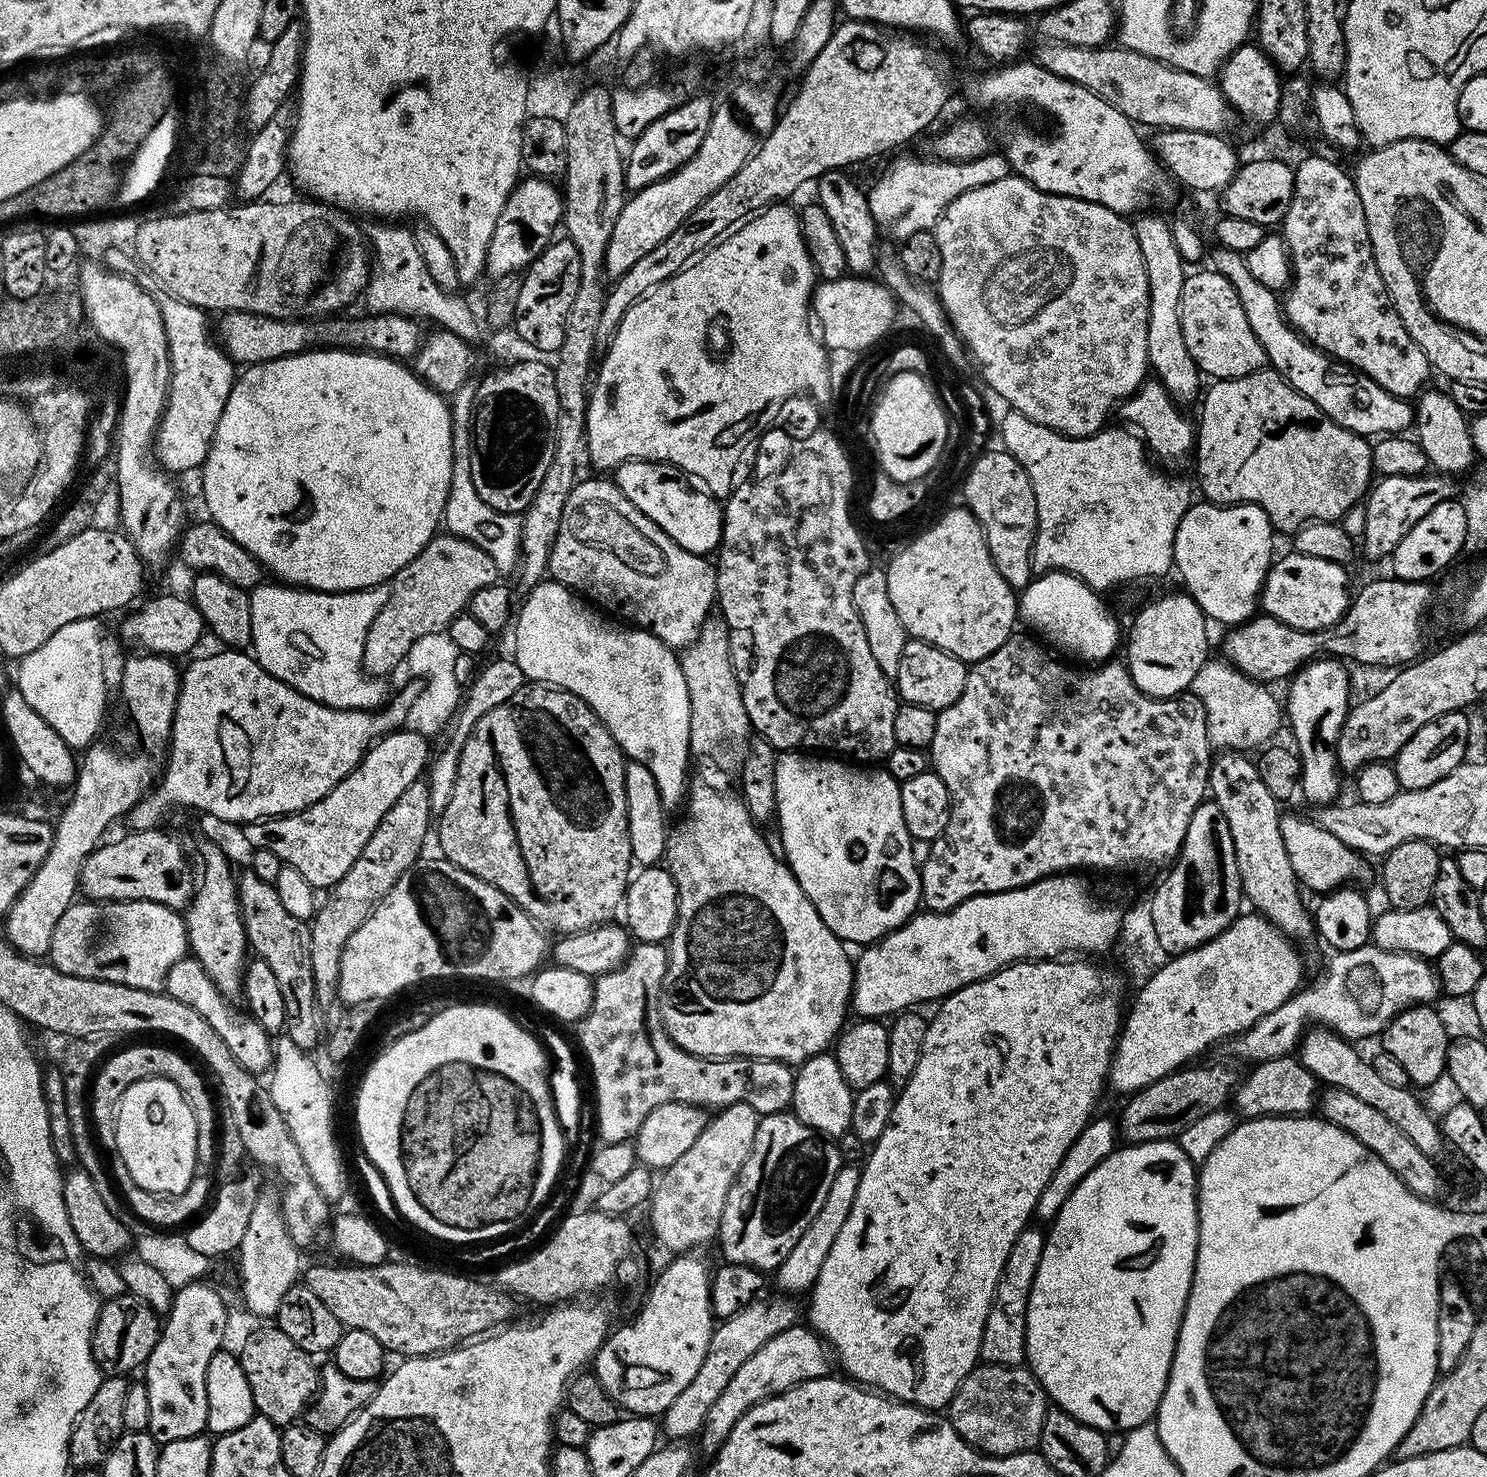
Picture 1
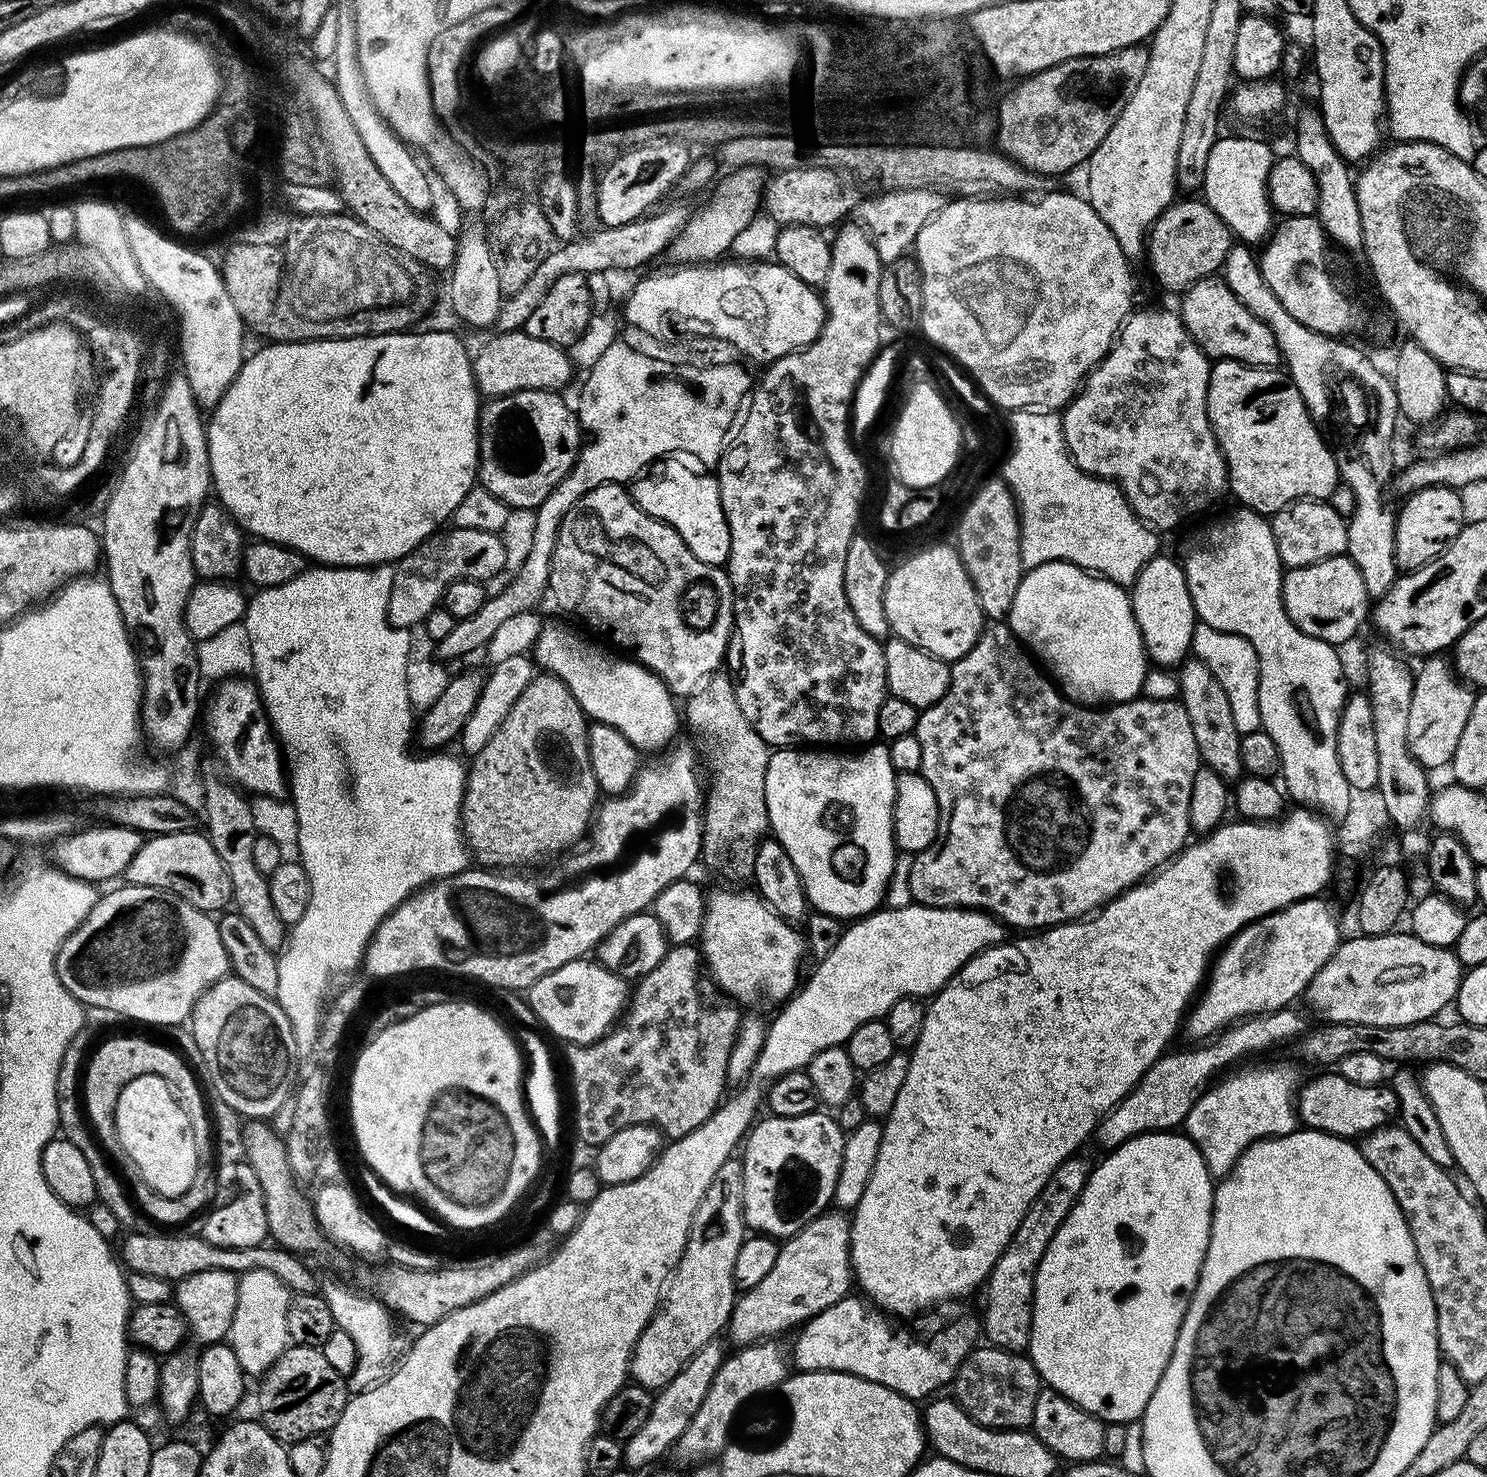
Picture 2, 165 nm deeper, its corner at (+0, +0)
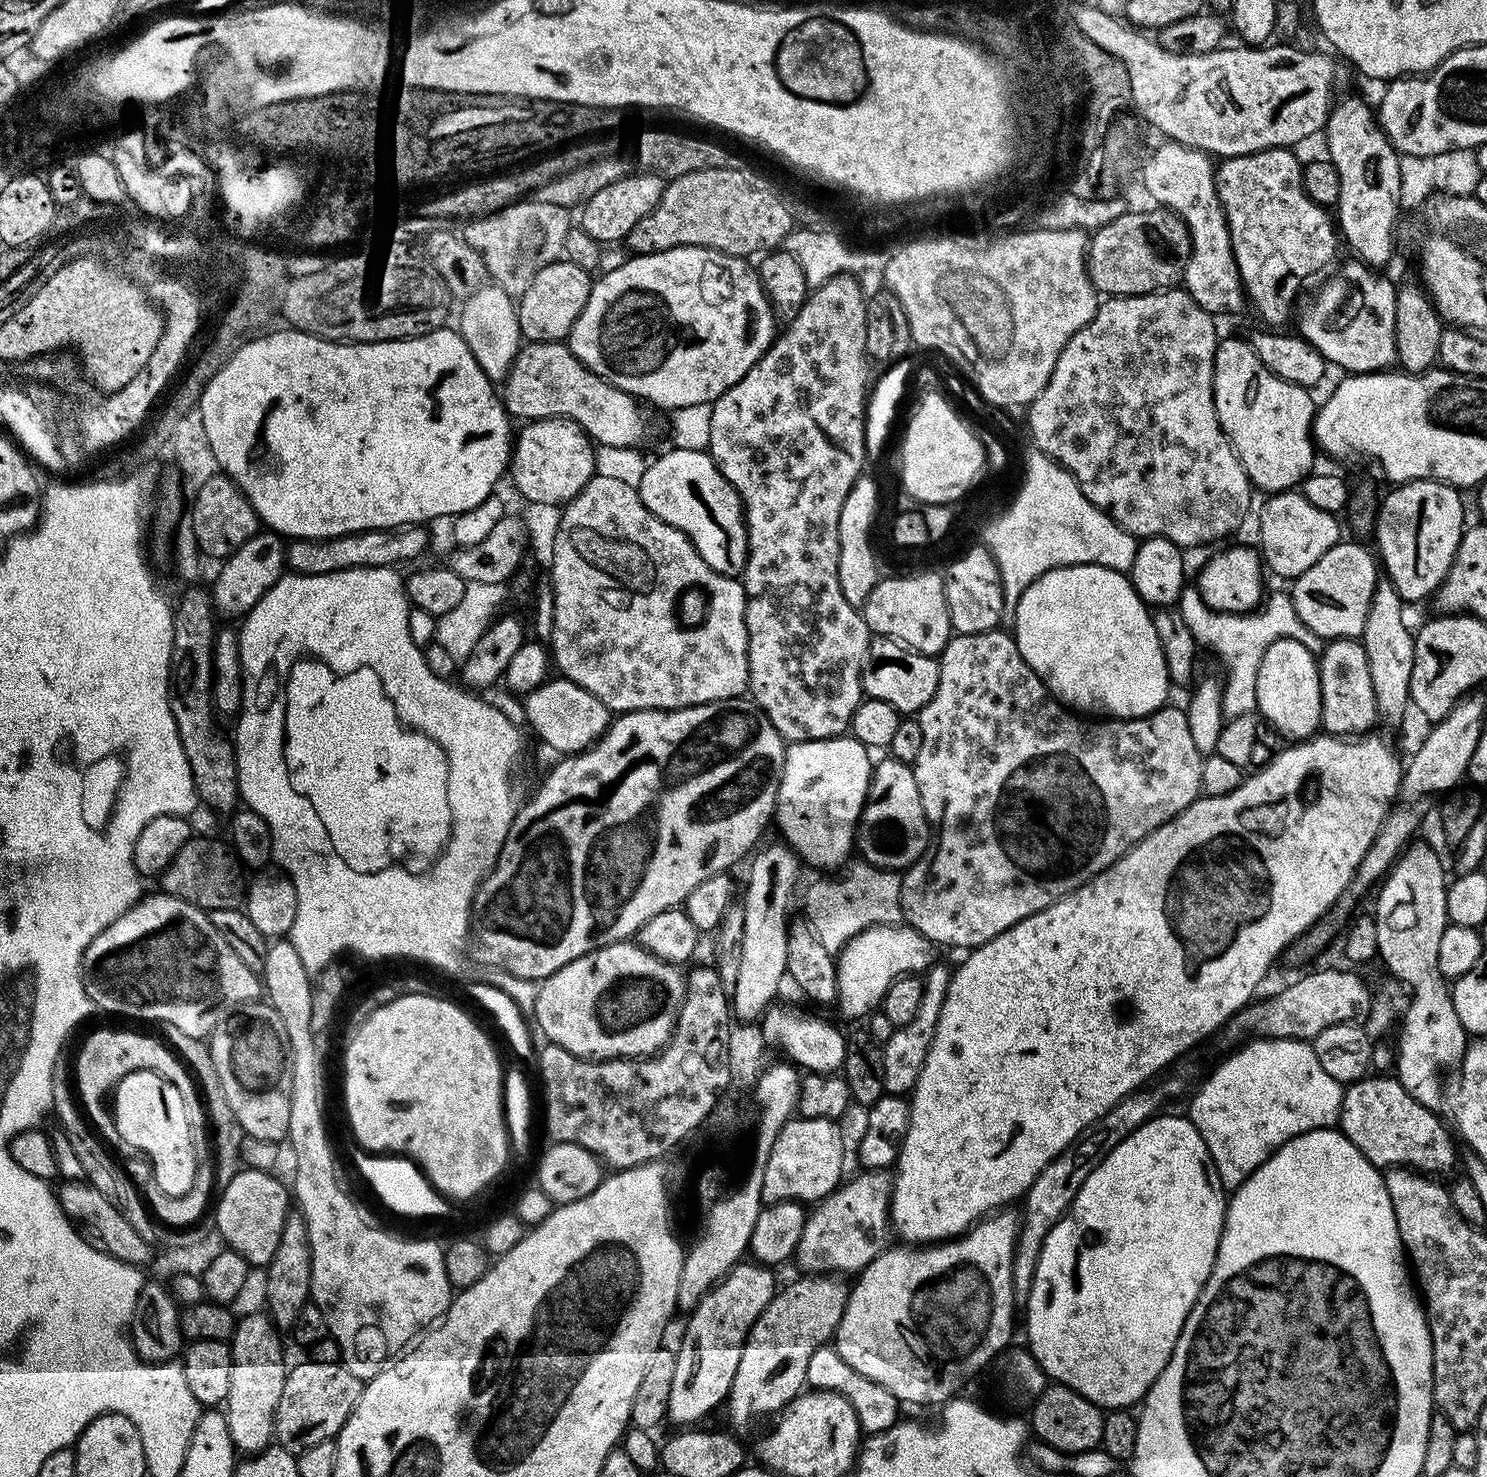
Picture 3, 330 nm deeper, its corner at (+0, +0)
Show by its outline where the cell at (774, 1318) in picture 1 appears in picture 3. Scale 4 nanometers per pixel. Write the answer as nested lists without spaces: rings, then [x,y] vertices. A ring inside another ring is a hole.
[[[864,1170],[861,1176],[841,1183],[807,1213],[808,1221],[796,1247],[794,1264],[804,1274],[859,1274],[871,1260],[889,1247],[892,1177],[888,1170]]]

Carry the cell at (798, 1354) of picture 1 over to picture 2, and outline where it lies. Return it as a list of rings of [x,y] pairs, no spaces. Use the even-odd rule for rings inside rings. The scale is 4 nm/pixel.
[[[856,1294],[843,1296],[838,1302],[834,1302],[834,1306],[813,1316],[795,1333],[797,1336],[792,1344],[792,1352],[790,1348],[791,1363],[802,1372],[845,1372],[863,1380],[878,1382],[913,1402],[920,1402],[923,1396],[931,1397],[940,1392],[938,1390],[943,1384],[951,1385],[955,1381],[956,1371],[972,1349],[977,1347],[976,1335],[979,1337],[982,1332],[982,1324],[977,1317],[975,1320],[972,1316],[964,1316],[961,1320],[946,1325],[937,1336],[924,1341],[911,1336],[904,1328],[895,1328],[891,1322],[893,1323],[881,1309],[873,1306],[867,1299]]]

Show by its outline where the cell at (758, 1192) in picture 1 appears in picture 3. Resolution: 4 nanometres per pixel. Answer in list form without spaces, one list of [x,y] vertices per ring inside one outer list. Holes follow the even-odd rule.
[[[793,1118],[784,1124],[766,1158],[761,1201],[764,1204],[777,1204],[783,1200],[819,1202],[836,1191],[844,1172],[844,1136],[840,1126],[835,1120],[822,1118]]]

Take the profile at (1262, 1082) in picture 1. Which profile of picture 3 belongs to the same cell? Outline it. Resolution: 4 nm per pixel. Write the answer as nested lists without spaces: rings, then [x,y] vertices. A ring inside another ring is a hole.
[[[1369,1074],[1344,1088],[1338,1128],[1370,1163],[1381,1170],[1411,1168],[1421,1174],[1440,1174],[1436,1172],[1448,1172],[1455,1166],[1456,1148],[1452,1145],[1453,1133],[1446,1124],[1444,1129],[1436,1115],[1433,1109],[1410,1098],[1400,1081],[1391,1075]]]

